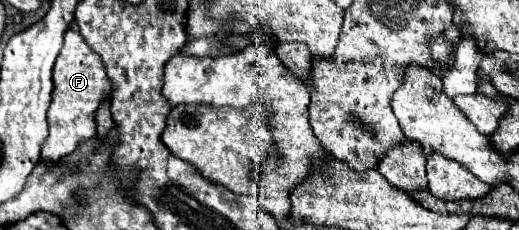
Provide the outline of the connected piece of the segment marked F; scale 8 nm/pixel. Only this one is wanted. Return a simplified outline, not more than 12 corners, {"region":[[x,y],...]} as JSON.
{"region":[[68,29],[54,63],[50,135],[60,161],[96,135],[112,85],[102,57]]}

